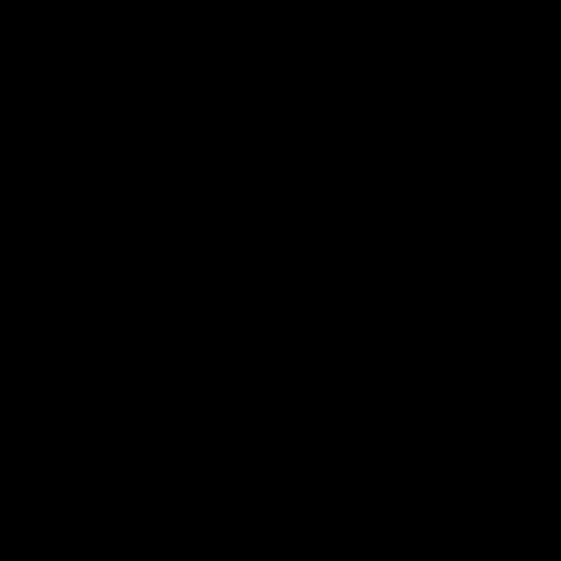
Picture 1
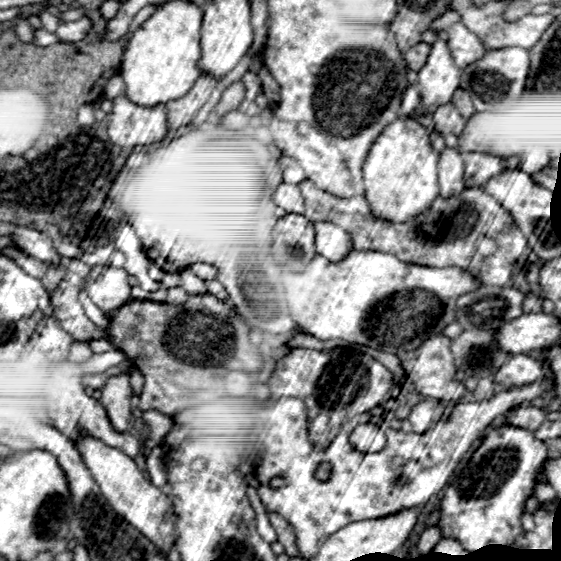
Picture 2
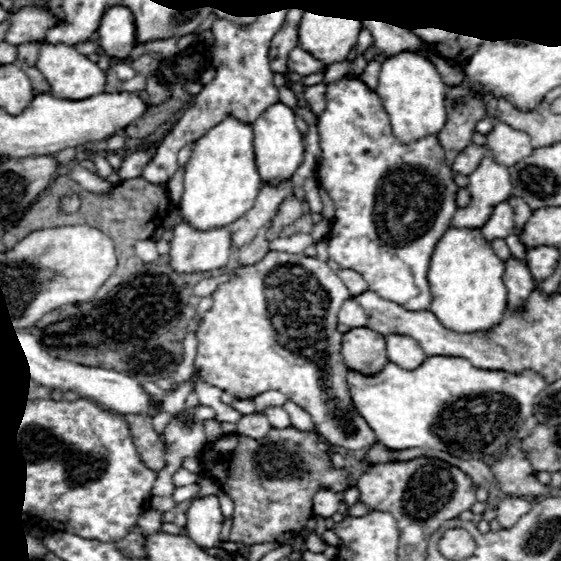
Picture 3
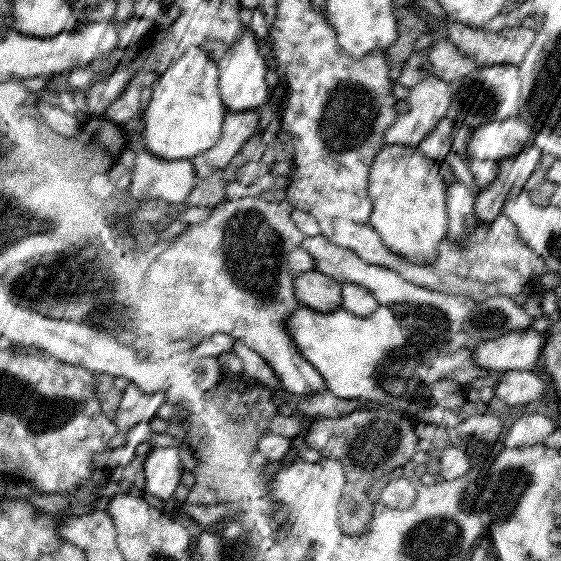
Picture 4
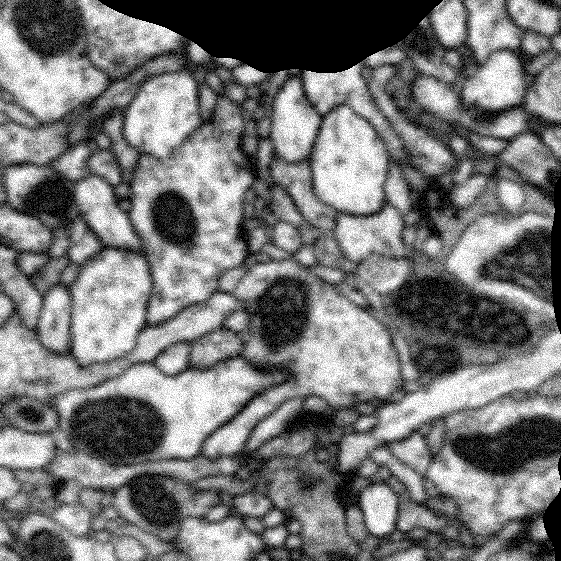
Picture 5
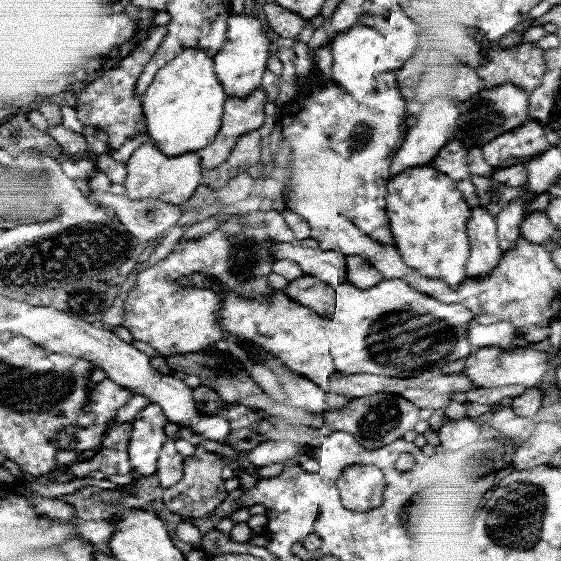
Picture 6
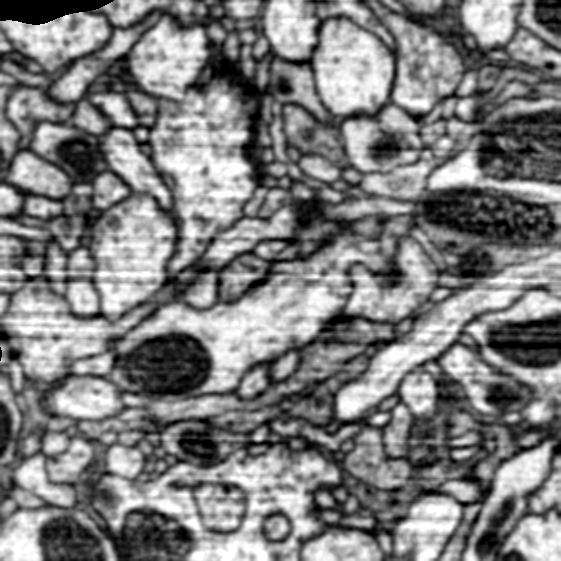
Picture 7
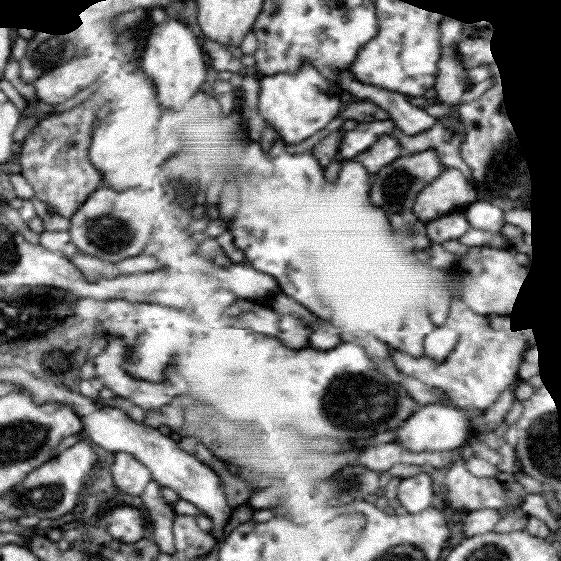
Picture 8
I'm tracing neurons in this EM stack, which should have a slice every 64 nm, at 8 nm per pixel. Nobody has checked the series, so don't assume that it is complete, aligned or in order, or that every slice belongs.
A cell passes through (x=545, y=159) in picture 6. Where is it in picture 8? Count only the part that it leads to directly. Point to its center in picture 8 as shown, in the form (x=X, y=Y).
(x=481, y=216)

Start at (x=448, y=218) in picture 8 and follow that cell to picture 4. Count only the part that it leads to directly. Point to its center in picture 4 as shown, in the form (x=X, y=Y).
(x=485, y=172)

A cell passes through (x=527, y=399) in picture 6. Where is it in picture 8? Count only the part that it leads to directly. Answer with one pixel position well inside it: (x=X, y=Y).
(x=478, y=468)

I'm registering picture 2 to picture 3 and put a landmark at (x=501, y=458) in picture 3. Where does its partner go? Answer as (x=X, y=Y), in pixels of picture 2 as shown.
(x=418, y=356)

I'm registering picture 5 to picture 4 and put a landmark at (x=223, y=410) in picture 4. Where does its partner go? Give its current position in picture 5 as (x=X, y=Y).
(x=304, y=469)

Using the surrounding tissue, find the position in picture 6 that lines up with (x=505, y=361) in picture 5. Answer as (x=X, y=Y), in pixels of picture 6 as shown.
(x=22, y=304)

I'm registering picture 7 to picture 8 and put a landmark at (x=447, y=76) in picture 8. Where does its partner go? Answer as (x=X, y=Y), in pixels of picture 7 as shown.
(x=20, y=54)

